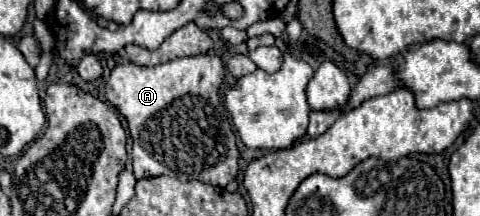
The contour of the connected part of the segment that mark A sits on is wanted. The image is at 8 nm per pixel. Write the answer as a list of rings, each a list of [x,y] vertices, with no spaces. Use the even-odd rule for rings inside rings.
[[[213,54],[177,58],[151,68],[131,62],[113,68],[105,96],[129,124],[135,178],[165,174],[179,180],[201,180],[219,188],[235,180],[239,172],[237,138],[219,96],[225,74],[221,58]]]

